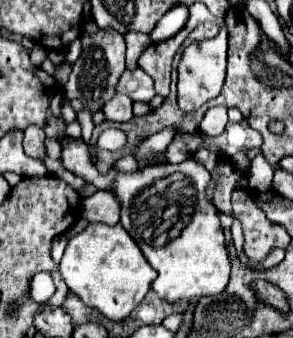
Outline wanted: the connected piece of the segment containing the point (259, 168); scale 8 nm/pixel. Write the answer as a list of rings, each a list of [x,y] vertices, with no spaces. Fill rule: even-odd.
[[[258,154],[252,161],[248,172],[249,188],[258,192],[271,190],[273,182],[273,166],[267,162],[263,154]]]

